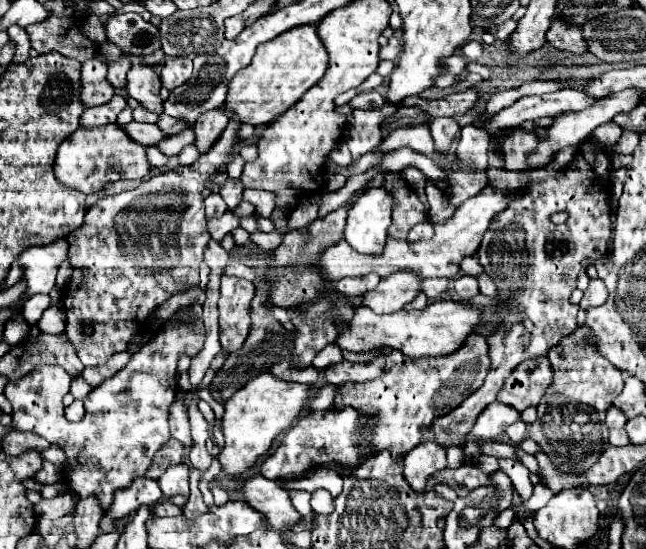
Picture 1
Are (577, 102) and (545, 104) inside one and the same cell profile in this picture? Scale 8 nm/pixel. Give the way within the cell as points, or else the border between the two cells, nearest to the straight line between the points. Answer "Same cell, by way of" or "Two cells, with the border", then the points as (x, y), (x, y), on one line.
Same cell, by way of (562, 104)

